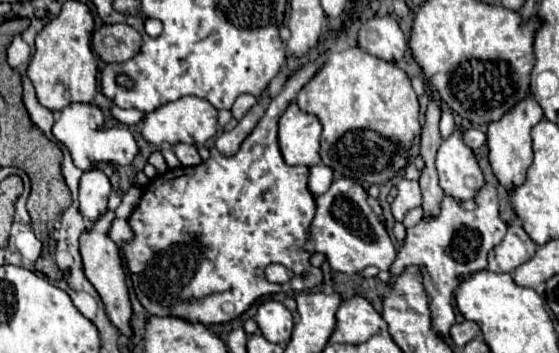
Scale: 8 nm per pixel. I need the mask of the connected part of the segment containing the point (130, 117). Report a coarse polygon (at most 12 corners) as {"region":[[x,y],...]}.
{"region":[[111,108],[121,124],[127,126],[141,122],[145,114],[139,110]]}

